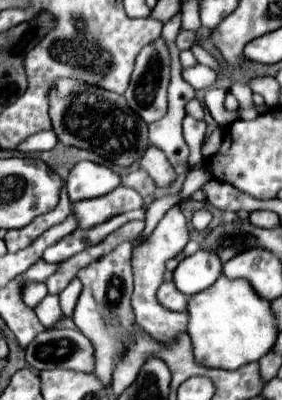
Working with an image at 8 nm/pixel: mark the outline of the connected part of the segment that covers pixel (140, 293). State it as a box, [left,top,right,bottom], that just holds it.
[132,206,188,342]

